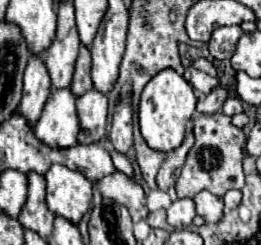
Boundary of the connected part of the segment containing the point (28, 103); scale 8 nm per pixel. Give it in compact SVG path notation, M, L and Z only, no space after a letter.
M33 55L25 69L25 85L23 85L23 99L19 105L19 113L31 121L31 127L35 121L39 121L39 113L43 111L43 105L47 97L51 95L51 81L47 67L41 57Z

